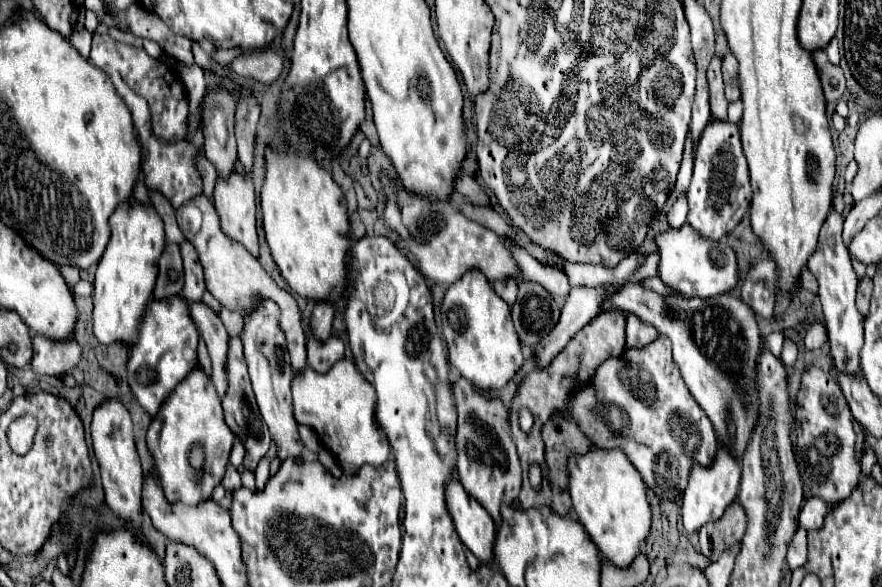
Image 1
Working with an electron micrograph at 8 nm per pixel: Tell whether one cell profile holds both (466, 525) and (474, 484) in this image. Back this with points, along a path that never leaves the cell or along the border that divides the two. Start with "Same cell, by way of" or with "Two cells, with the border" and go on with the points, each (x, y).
Two cells, with the border (455, 477), (458, 478), (458, 482), (461, 482), (465, 491), (489, 512), (490, 518), (493, 518), (497, 527)

